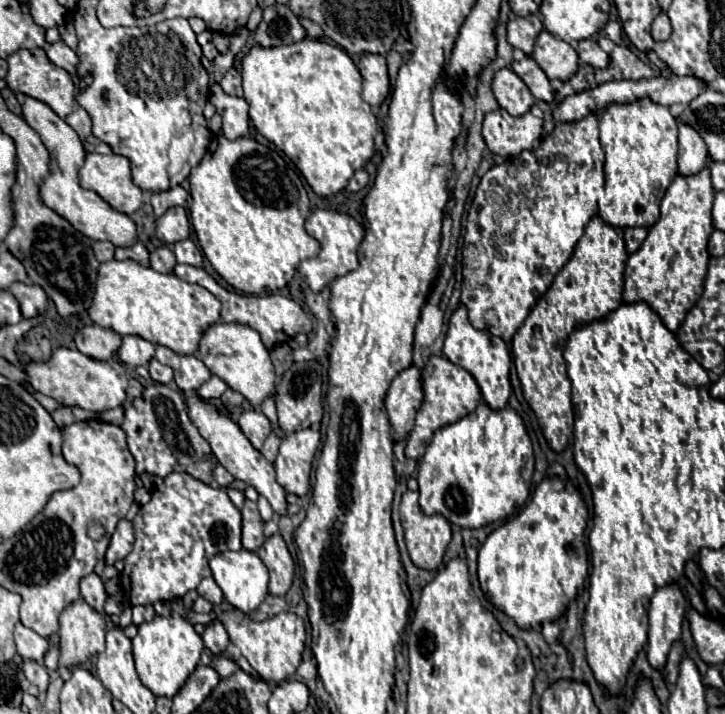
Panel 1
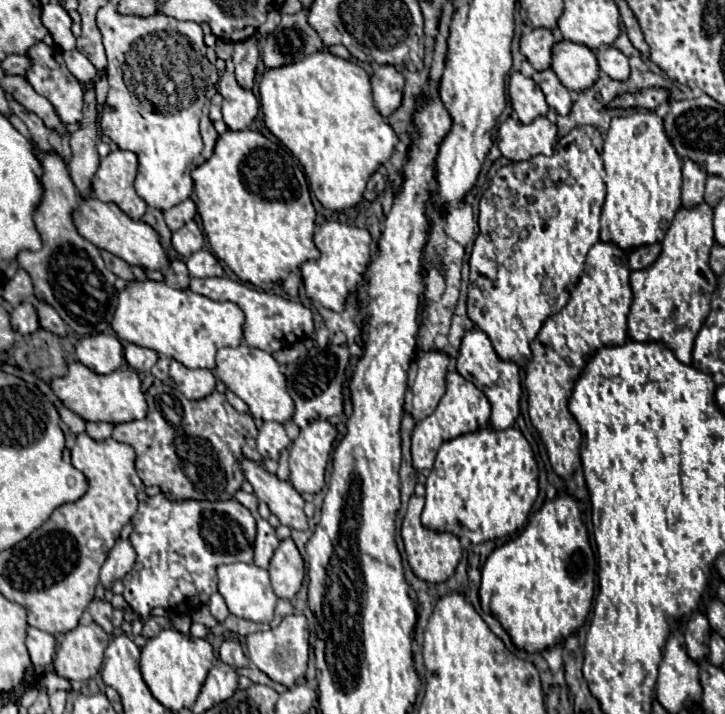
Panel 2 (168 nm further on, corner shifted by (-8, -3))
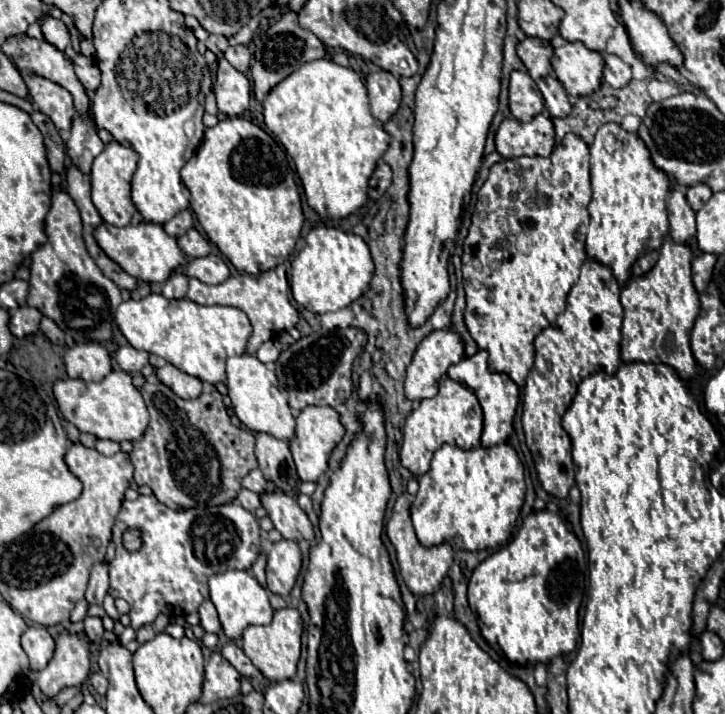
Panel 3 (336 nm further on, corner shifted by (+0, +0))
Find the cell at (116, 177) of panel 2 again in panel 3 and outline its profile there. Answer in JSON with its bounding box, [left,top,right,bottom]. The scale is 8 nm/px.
[92,141,138,227]

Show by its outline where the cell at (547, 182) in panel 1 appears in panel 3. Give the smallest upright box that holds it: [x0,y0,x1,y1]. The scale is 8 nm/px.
[462,133,592,387]

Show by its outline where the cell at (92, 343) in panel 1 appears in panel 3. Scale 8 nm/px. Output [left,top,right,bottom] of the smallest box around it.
[64,341,112,381]

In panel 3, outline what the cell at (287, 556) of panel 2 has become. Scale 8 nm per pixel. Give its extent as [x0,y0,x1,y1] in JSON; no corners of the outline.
[266,541,302,597]

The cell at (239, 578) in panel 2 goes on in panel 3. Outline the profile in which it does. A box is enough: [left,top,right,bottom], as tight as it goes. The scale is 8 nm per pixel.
[208,571,274,639]

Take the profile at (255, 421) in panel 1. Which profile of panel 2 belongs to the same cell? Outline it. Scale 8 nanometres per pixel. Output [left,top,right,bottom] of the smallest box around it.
[256,422,290,460]

